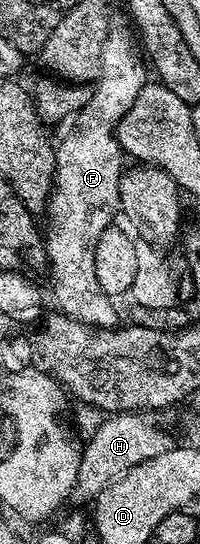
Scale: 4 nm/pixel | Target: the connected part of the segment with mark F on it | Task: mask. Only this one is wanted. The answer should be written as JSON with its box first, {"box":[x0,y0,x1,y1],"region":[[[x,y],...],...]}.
{"box":[44,26,147,327],"region":[[[110,26],[103,42],[102,65],[92,88],[89,102],[76,116],[77,128],[62,143],[56,144],[57,164],[53,178],[53,194],[49,196],[47,216],[49,232],[44,232],[47,272],[53,278],[53,295],[60,314],[83,321],[92,327],[118,326],[114,300],[99,285],[95,277],[95,245],[109,227],[114,226],[113,214],[118,214],[119,181],[123,170],[123,152],[117,140],[117,123],[135,97],[145,87],[147,59],[139,46],[132,26]]]}

